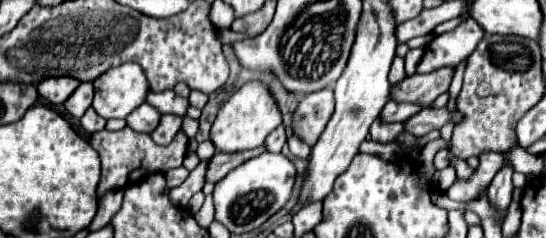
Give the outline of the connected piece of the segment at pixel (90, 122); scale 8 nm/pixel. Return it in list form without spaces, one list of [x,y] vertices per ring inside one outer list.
[[[89,108],[89,110],[85,112],[85,116],[81,118],[81,126],[83,126],[89,134],[103,130],[103,128],[105,128],[105,124],[107,124],[107,120],[105,120],[105,118],[101,118],[93,108]]]

